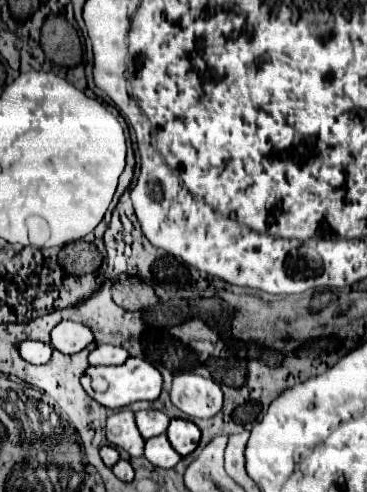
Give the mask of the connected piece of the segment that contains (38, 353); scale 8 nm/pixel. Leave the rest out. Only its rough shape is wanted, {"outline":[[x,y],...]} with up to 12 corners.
{"outline":[[22,341],[18,351],[36,365],[48,363],[52,347],[42,341]]}

